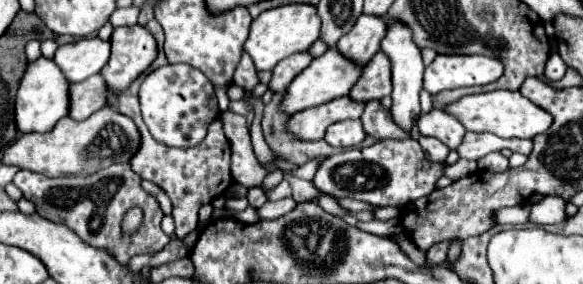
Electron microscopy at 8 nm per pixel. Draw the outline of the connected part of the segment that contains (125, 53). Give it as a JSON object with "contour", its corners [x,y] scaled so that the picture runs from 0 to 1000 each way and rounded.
{"contour":[[[228,88],[228,95],[201,95],[194,109],[194,123],[190,123],[190,208],[173,250],[177,278],[184,285],[184,299],[194,327],[194,349],[187,356],[187,370],[197,370],[201,335],[214,306],[221,306],[266,215],[266,201],[269,201],[269,144],[249,95]]]}

